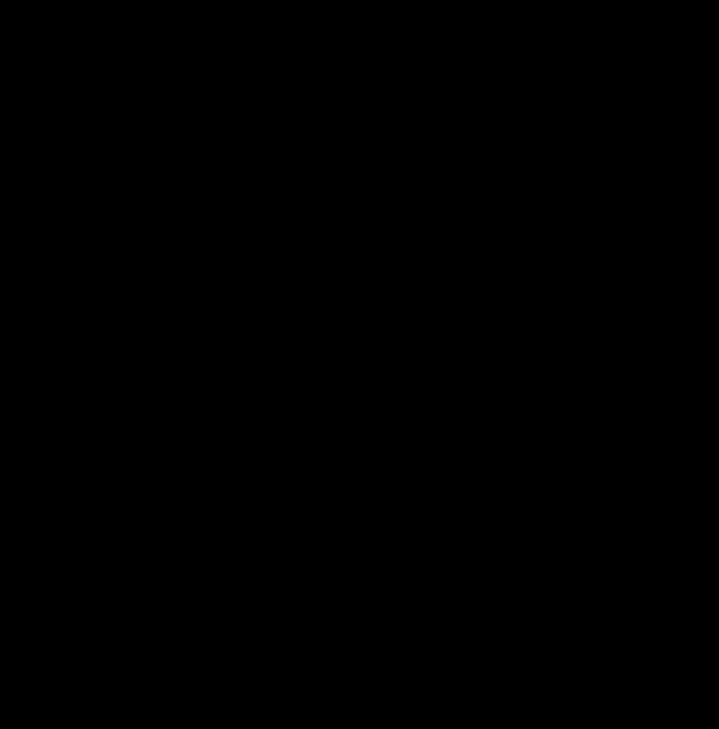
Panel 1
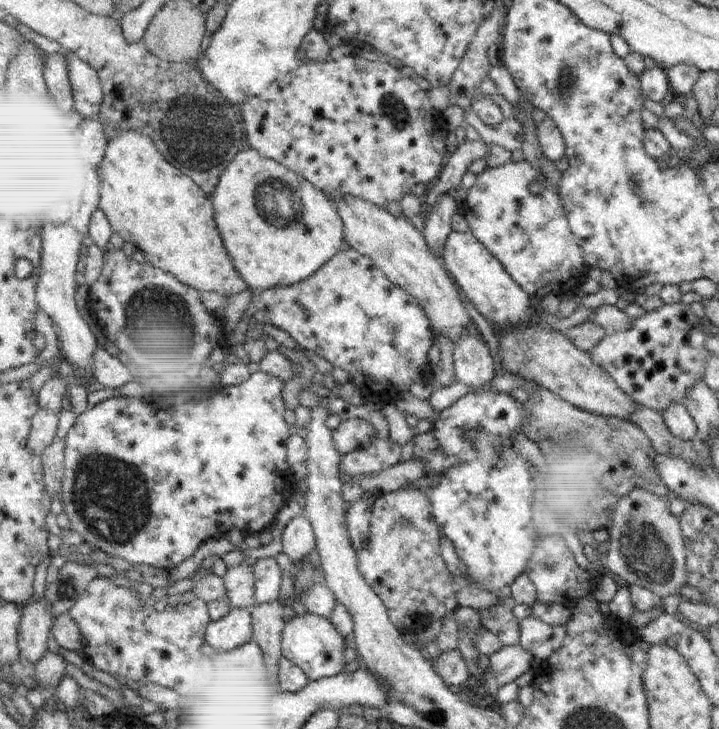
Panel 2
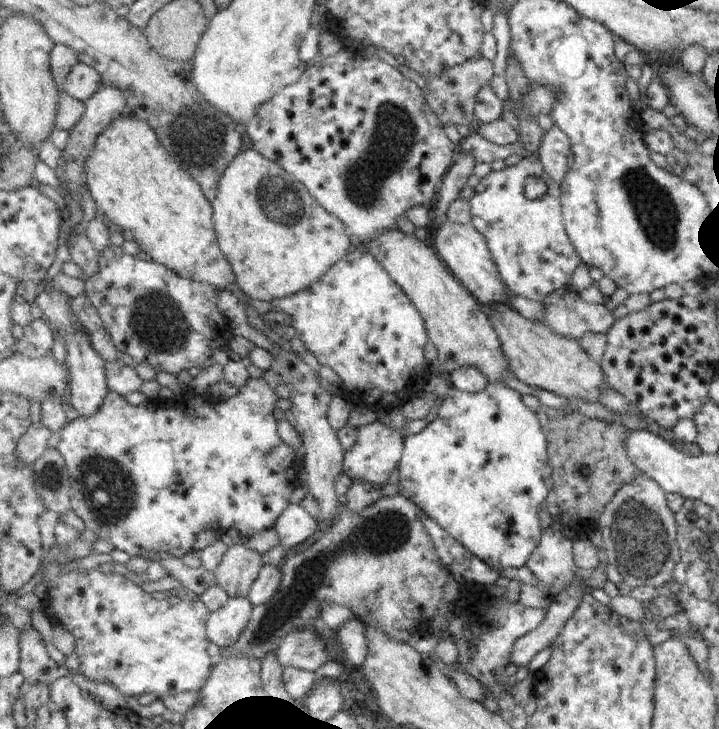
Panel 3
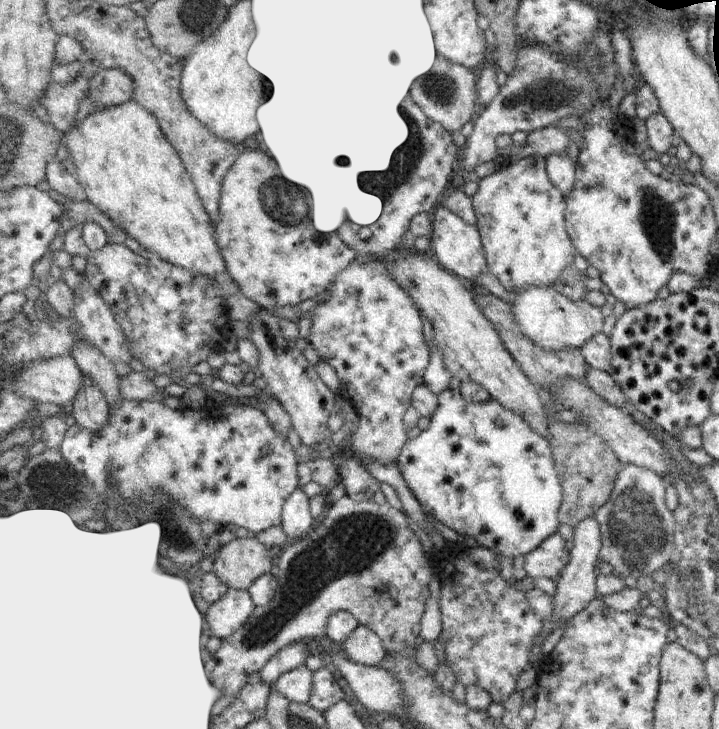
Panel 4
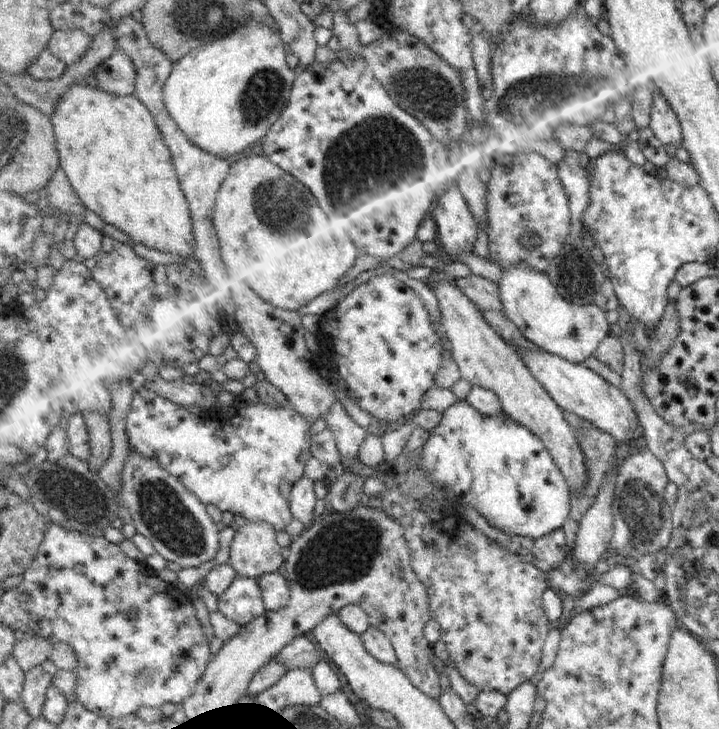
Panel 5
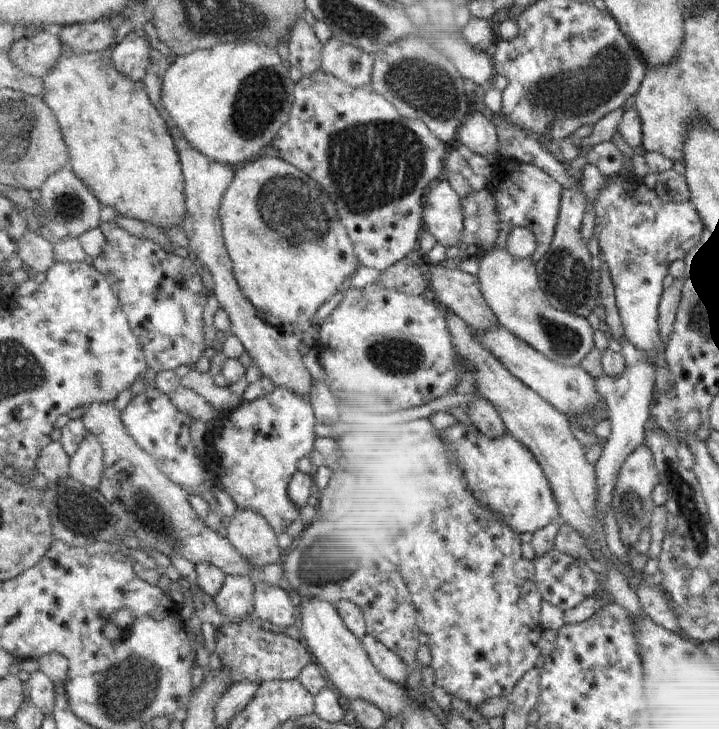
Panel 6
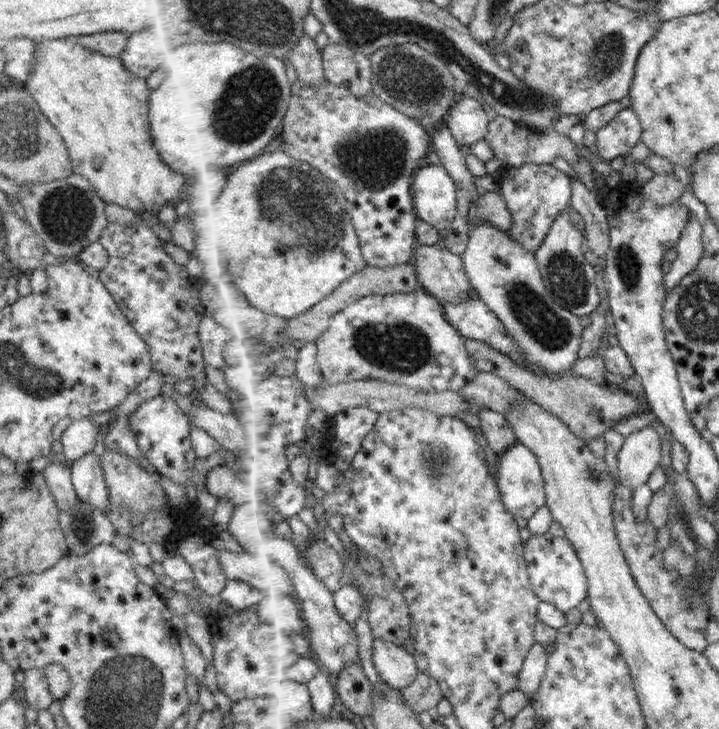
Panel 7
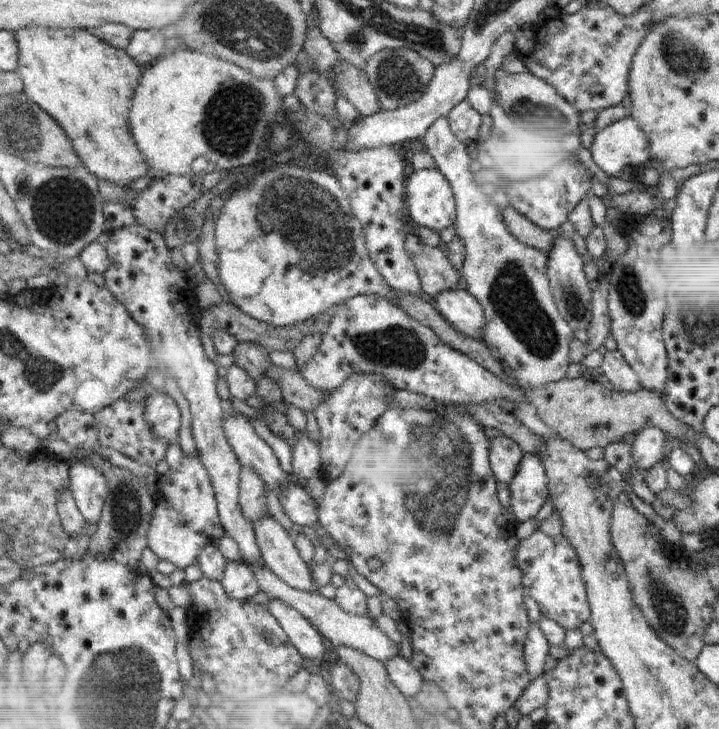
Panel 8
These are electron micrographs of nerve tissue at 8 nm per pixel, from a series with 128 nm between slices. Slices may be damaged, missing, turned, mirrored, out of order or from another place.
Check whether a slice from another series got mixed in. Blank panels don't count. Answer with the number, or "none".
none

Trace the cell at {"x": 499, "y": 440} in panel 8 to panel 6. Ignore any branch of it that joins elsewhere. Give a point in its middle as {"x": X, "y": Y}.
{"x": 484, "y": 416}

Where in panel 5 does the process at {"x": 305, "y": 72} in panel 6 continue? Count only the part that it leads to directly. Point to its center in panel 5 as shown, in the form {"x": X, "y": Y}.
{"x": 298, "y": 32}

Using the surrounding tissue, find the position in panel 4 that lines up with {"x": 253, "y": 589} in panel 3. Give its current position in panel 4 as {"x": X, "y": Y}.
{"x": 253, "y": 589}

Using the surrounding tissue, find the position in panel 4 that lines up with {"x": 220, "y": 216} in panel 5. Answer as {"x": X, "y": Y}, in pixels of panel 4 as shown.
{"x": 226, "y": 213}

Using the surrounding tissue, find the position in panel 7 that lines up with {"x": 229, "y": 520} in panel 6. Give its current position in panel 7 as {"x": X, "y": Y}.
{"x": 231, "y": 526}

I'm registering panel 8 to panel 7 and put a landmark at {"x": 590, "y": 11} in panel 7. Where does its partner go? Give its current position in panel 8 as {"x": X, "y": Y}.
{"x": 591, "y": 18}

